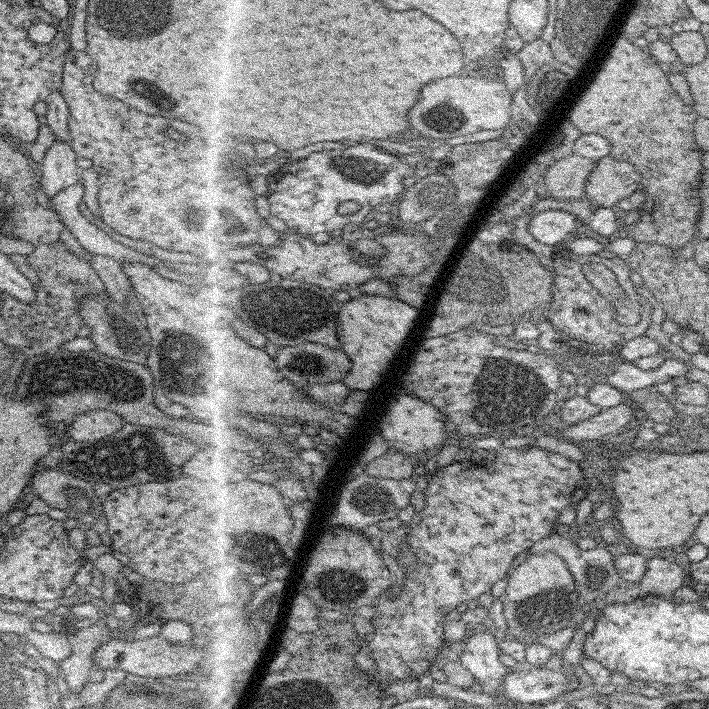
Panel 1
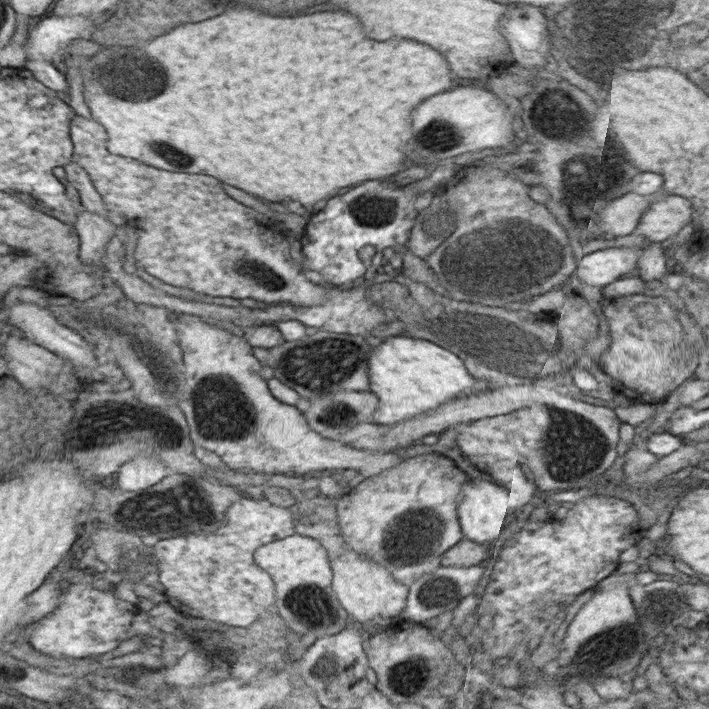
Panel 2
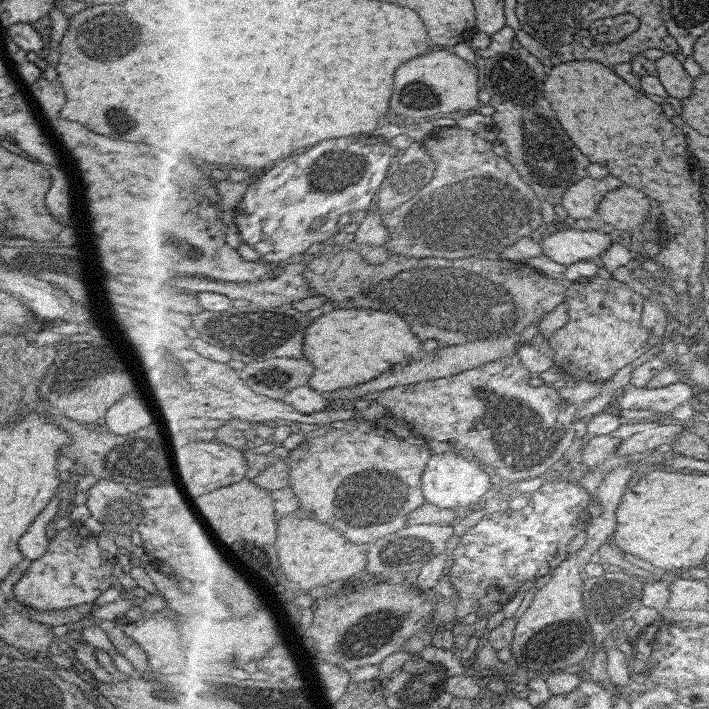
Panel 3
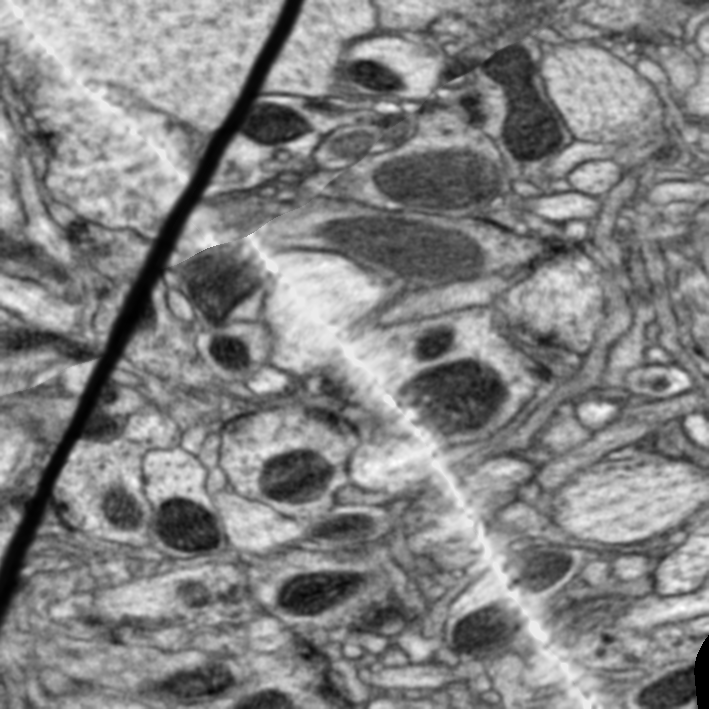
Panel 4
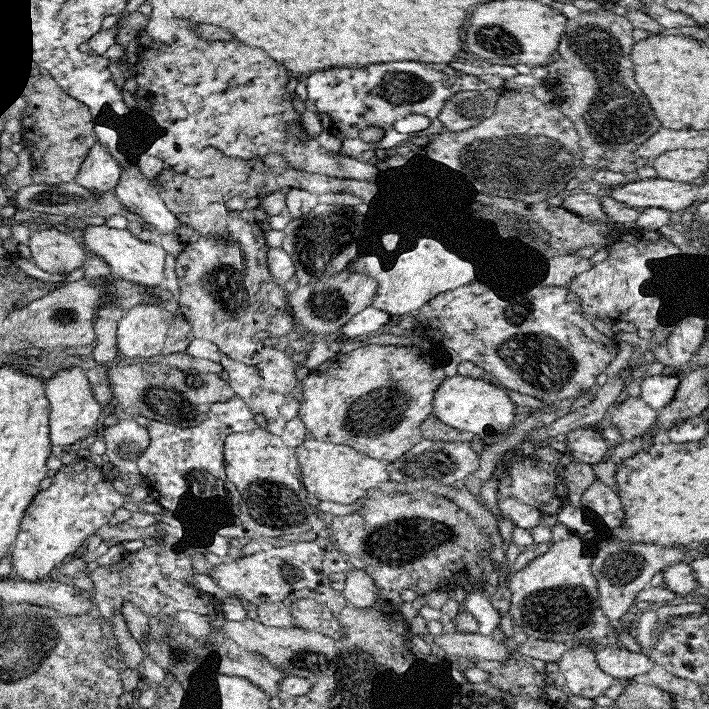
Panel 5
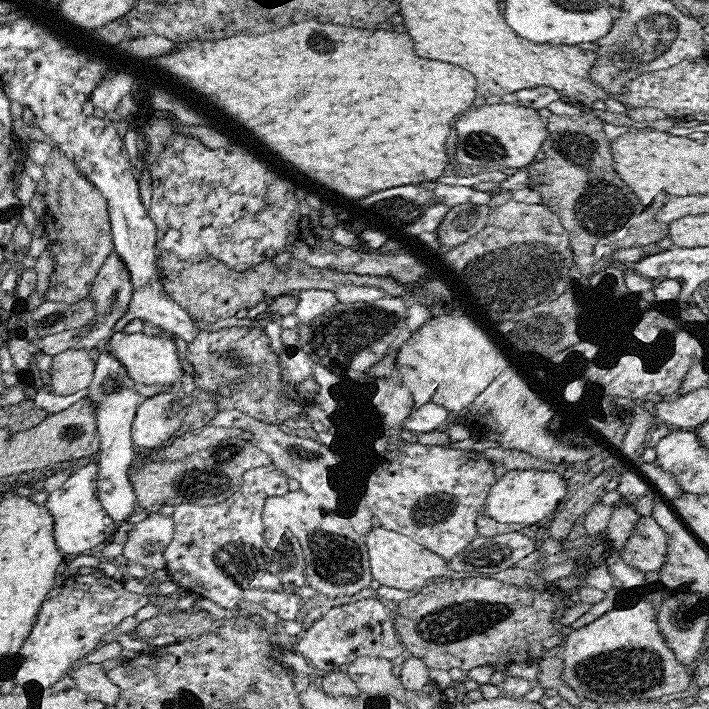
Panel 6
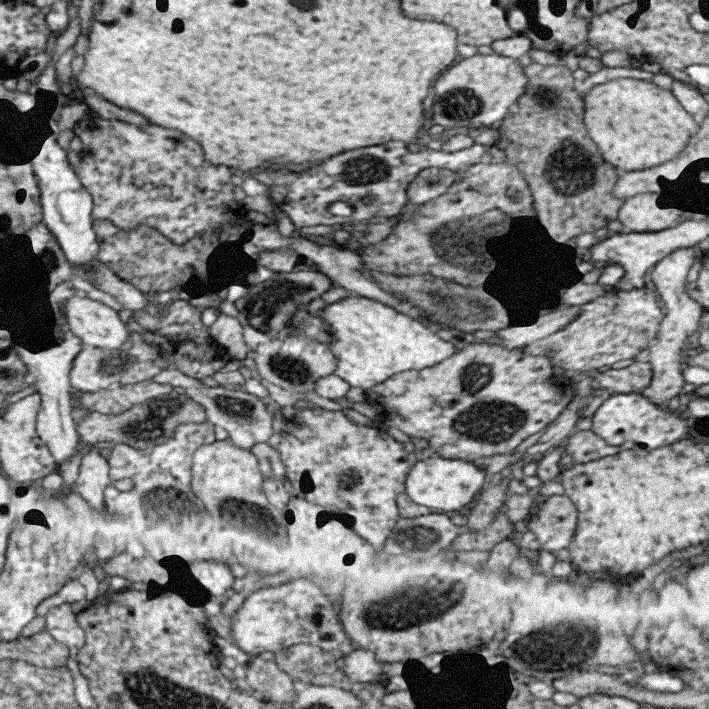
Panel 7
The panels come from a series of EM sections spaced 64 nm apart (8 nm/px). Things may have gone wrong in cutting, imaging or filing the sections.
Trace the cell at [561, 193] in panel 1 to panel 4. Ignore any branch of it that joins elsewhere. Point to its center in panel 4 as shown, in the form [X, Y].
[575, 155]

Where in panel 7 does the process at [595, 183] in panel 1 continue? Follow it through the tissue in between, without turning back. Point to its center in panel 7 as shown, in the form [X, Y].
[651, 213]

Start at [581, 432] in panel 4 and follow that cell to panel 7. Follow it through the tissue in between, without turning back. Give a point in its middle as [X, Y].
[585, 447]

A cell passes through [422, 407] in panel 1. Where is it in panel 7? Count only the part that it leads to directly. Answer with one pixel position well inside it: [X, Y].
[443, 484]

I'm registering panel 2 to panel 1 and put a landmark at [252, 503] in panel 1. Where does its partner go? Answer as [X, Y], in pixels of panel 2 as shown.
[298, 557]

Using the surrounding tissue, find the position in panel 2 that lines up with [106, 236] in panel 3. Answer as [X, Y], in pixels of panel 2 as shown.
[199, 260]

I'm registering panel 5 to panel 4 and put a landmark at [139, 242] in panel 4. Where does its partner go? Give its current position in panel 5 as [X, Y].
[220, 159]

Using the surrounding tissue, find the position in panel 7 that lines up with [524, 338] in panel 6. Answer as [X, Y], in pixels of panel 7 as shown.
[465, 314]

